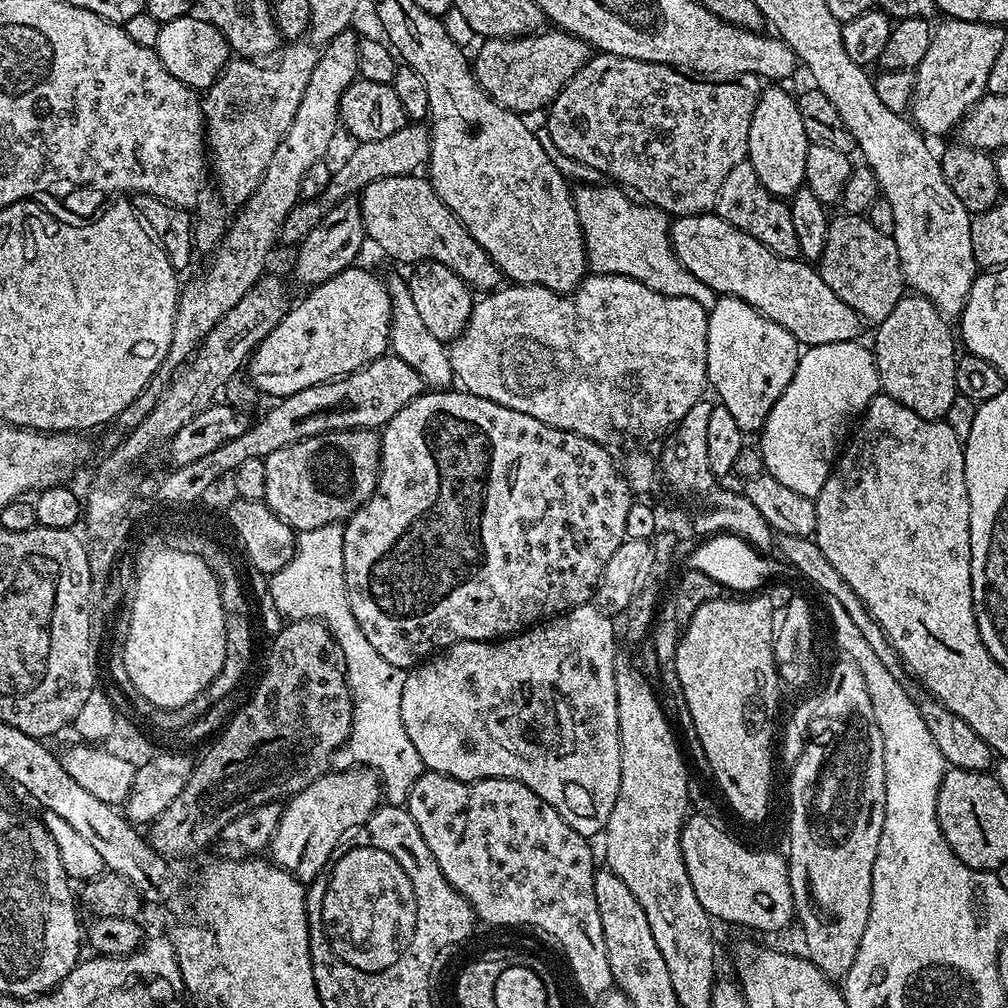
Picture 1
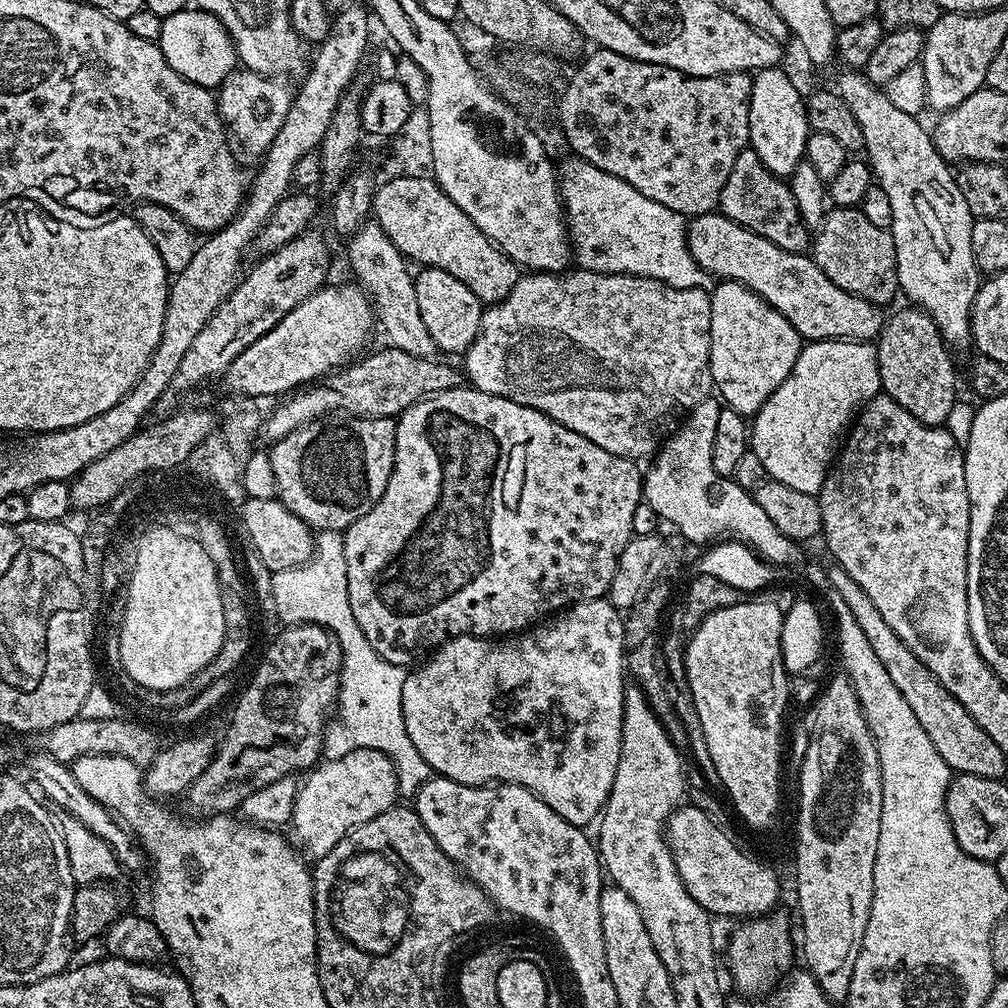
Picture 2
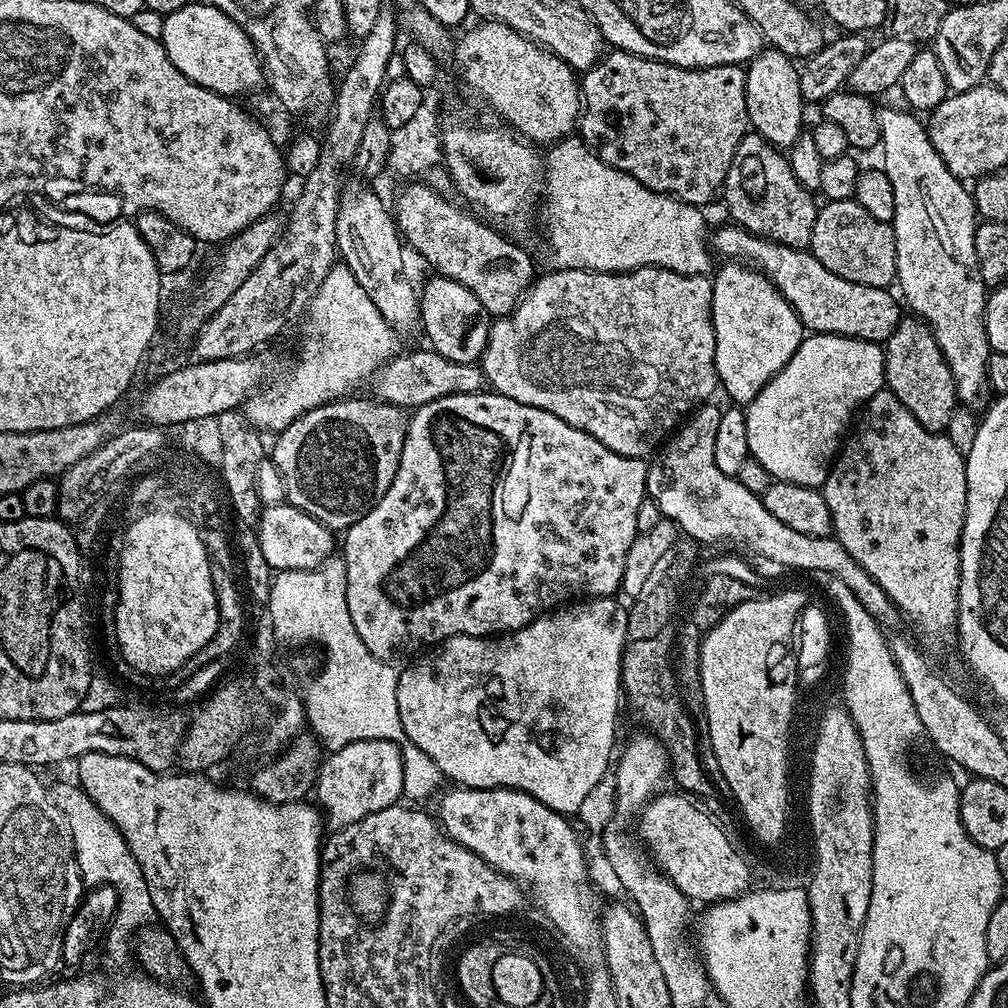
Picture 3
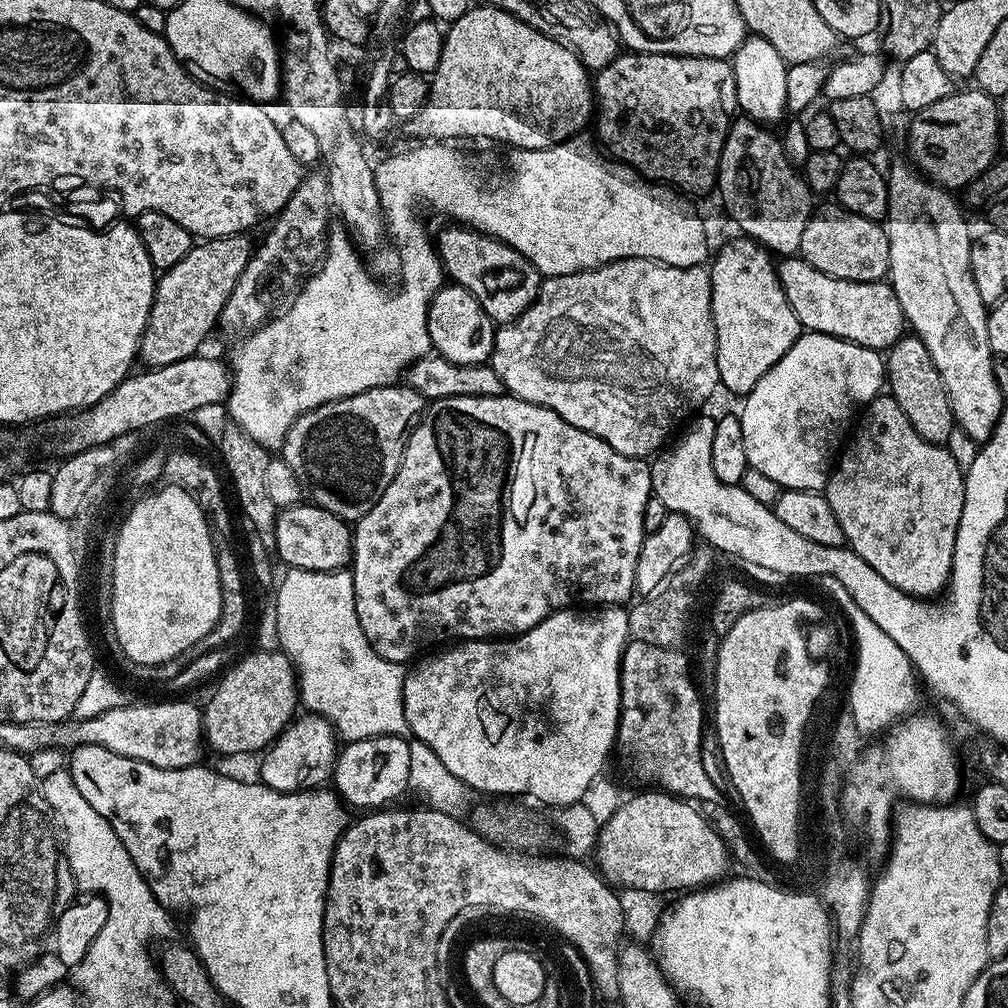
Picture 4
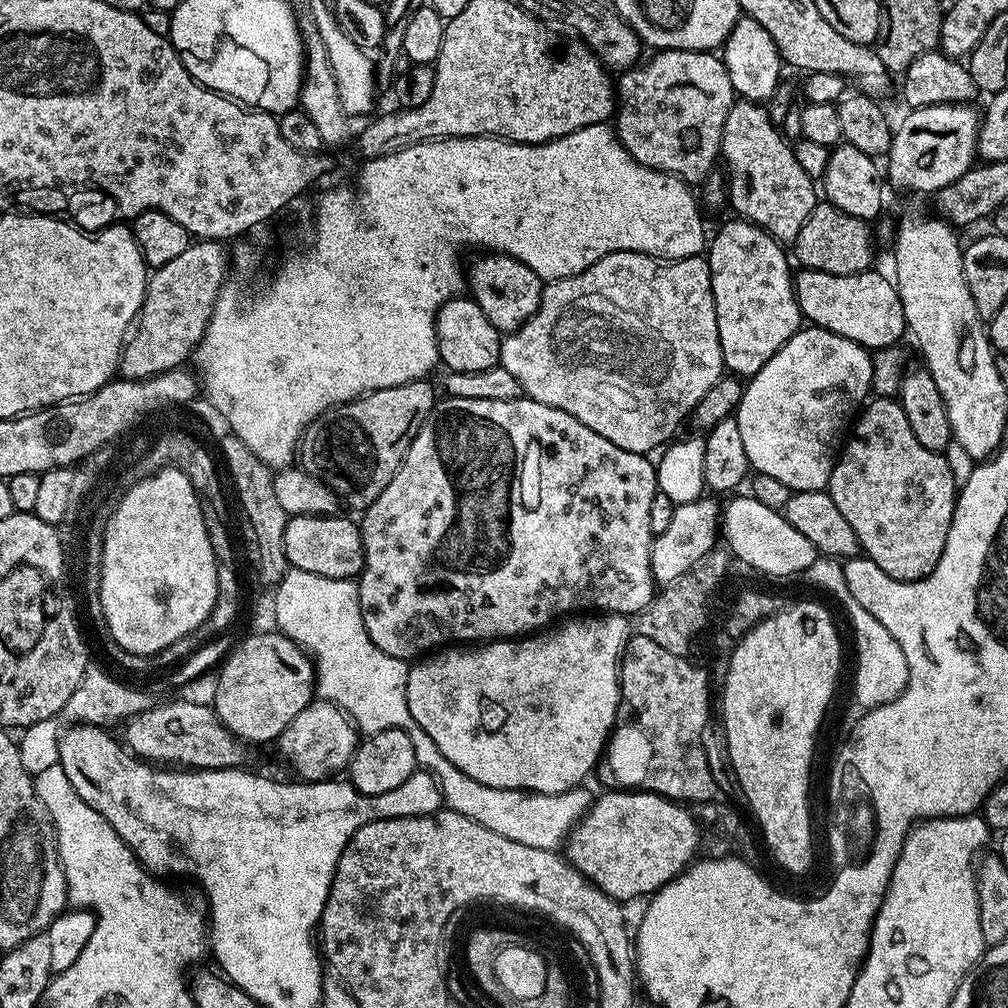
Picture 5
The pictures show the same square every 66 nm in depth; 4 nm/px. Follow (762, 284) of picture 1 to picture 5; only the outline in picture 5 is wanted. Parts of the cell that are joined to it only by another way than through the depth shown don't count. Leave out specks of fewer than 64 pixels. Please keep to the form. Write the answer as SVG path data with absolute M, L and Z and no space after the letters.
M800 270L795 273L794 287L801 317L809 325L824 328L828 332L838 334L842 338L850 338L855 344L860 344L869 350L879 350L899 345L901 343L900 339L906 336L904 307L900 301L900 295L895 283L889 277L887 280L886 277L879 276L876 270L859 272L849 276Z

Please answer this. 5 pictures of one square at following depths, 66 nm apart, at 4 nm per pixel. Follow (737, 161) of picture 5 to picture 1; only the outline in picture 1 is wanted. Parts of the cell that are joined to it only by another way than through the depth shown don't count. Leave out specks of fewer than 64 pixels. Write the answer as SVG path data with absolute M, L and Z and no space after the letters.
M750 163L739 164L726 174L720 193L716 195L715 215L721 216L738 230L758 238L771 252L780 256L800 256L798 234L794 232L794 218L790 218L790 207L781 197L772 196L770 190L762 184L754 166Z

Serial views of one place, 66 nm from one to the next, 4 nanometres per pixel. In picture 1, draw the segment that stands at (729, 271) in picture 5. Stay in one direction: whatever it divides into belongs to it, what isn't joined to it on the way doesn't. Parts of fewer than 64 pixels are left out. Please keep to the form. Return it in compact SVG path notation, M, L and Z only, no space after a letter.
M720 296L708 314L708 345L706 358L708 359L708 382L711 391L720 395L719 403L734 417L734 422L746 434L759 433L763 428L774 402L782 398L782 390L790 386L794 378L794 370L800 361L802 345L778 322L763 316L754 306L742 302L733 296Z

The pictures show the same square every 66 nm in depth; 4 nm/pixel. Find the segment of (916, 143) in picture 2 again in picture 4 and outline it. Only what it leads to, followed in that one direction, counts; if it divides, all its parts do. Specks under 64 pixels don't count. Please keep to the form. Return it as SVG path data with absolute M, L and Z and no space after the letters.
M896 164L886 172L890 283L904 311L907 327L919 336L926 350L930 350L930 358L934 358L934 366L938 366L938 374L942 374L955 427L964 430L974 441L983 442L992 437L998 418L1006 411L1006 397L1002 390L998 390L998 382L994 382L994 353L988 333L989 309L982 302L982 294L978 294L978 286L974 286L974 274L970 270L974 236L968 233L968 224L952 197L955 195L939 183L925 178L915 167L905 164Z

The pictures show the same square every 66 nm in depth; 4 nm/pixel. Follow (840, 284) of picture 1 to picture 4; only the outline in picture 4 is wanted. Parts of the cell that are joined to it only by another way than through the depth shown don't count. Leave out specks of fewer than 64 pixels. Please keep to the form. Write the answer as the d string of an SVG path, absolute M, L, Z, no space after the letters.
M838 202L831 203L825 208L817 207L806 222L799 255L810 266L814 266L814 270L830 274L830 278L842 278L850 282L883 281L890 272L890 242L885 225L862 218L862 214L854 214Z

